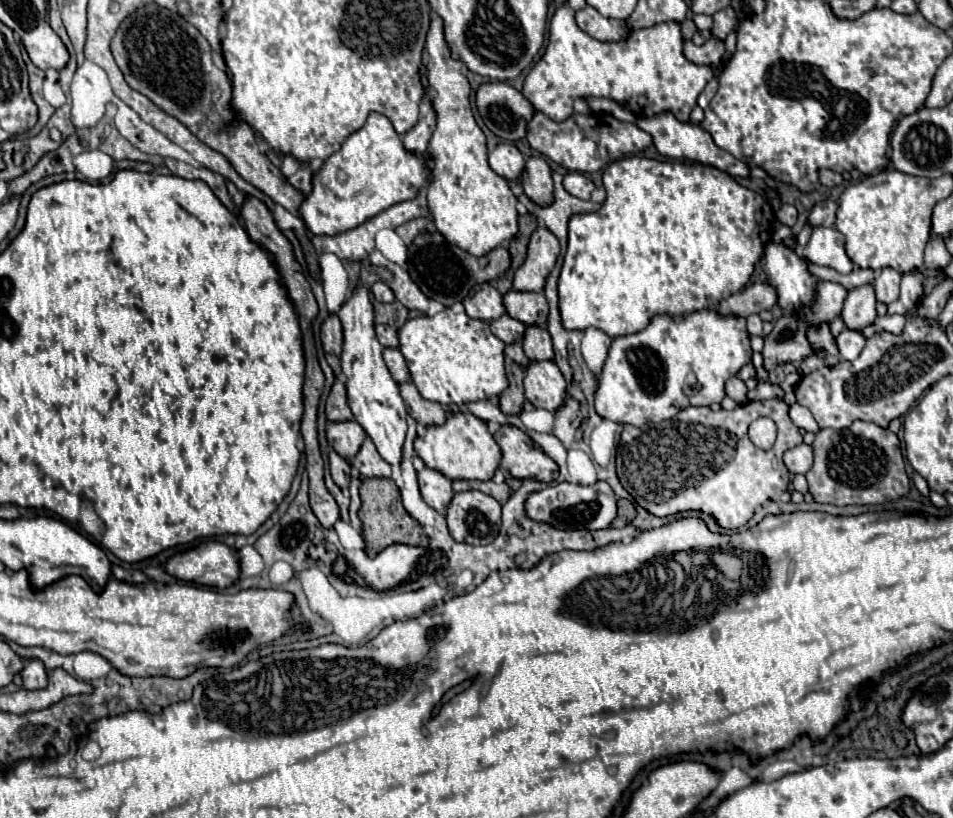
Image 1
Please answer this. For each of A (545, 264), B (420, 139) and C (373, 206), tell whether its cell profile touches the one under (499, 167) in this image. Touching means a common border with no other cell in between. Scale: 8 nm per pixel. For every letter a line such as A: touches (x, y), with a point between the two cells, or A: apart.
A: apart
B: apart
C: apart

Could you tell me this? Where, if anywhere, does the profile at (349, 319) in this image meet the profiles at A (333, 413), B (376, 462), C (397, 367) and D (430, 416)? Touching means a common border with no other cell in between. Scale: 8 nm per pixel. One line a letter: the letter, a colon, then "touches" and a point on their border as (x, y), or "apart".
A: touches (347, 398)
B: touches (378, 451)
C: touches (388, 368)
D: touches (402, 399)

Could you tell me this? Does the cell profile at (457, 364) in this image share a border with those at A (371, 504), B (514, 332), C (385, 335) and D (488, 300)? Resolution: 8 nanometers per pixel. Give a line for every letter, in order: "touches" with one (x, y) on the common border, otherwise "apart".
A: apart
B: touches (496, 336)
C: touches (398, 338)
D: touches (476, 319)

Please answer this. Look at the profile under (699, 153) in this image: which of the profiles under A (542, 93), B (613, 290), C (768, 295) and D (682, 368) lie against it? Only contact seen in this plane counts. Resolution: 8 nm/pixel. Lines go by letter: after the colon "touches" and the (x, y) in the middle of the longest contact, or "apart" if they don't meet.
A: touches (665, 112)
B: touches (702, 163)
C: apart
D: apart

